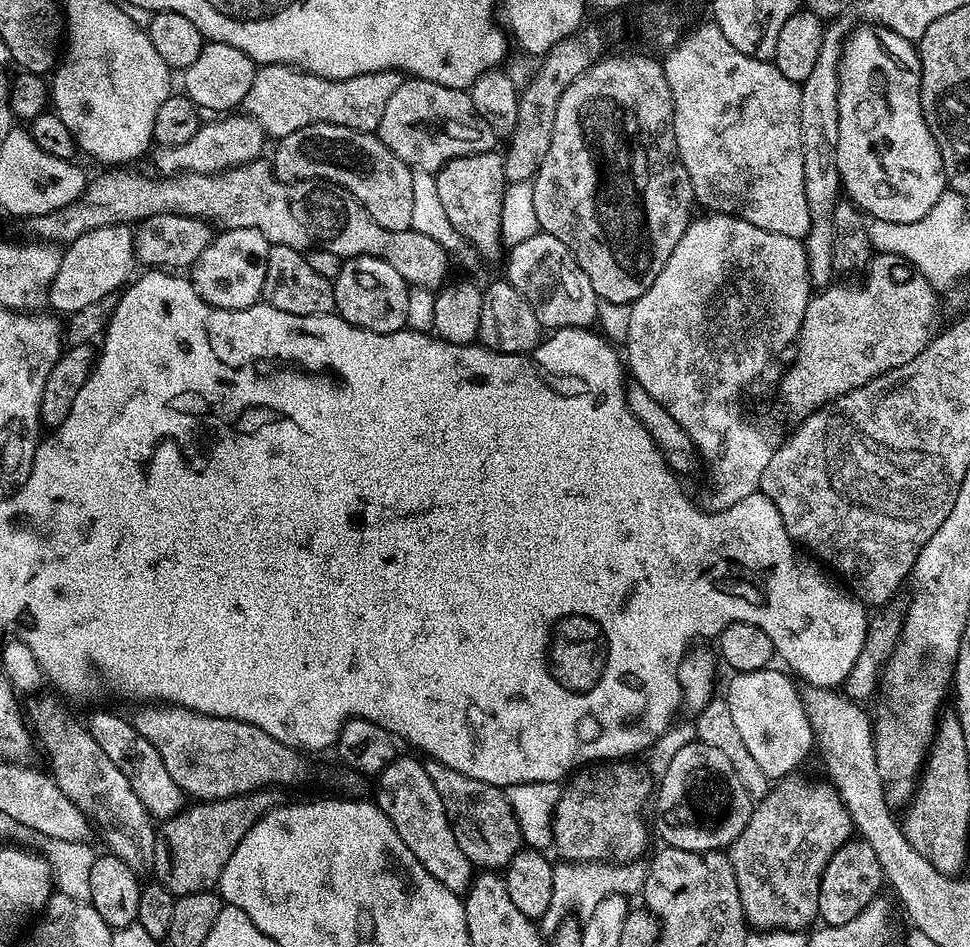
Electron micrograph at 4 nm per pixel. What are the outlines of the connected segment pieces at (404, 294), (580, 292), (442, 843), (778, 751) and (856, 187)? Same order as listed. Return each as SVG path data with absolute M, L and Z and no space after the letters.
M354 256L345 259L332 286L336 299L335 315L378 334L401 331L406 325L409 287L402 274L382 258Z
M539 231L536 236L509 247L507 252L506 279L524 295L526 302L530 302L541 326L548 330L555 330L558 328L592 328L597 323L601 301L597 297L594 286L590 286L590 278L586 278L586 270L578 266L574 254L565 244L558 242L558 238L554 238L549 232Z
M404 754L397 755L396 759L387 764L378 774L380 780L376 784L376 807L390 818L398 838L410 846L410 854L426 866L426 870L446 890L457 894L467 893L472 885L474 865L471 860L462 854L462 846L458 846L458 838L454 838L454 830L446 818L446 806L442 806L442 798L430 782L430 774L426 774L423 763L418 759L411 760Z
M773 668L735 673L728 684L726 699L746 750L758 762L762 774L775 782L782 776L793 775L812 748L814 752L814 737L801 689L796 689L797 681L787 671L775 672Z
M864 22L847 33L844 50L840 54L840 89L838 90L838 170L840 183L847 199L851 200L861 212L874 220L886 222L918 222L918 218L926 218L932 207L942 198L946 191L944 163L938 150L938 142L932 136L930 126L926 126L924 111L920 105L920 54L917 45L911 40L894 34L889 28L879 27L871 22Z

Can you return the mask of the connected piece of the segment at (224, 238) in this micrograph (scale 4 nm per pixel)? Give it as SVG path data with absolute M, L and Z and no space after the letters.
M229 228L215 235L202 250L202 254L190 269L190 279L196 286L196 293L216 308L242 310L249 308L263 297L266 282L266 258L269 243L258 230Z

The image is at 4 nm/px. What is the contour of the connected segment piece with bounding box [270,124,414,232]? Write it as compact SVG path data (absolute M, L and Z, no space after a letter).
M311 124L310 126L302 126L298 130L294 130L294 134L289 136L279 137L275 141L276 153L270 156L270 163L272 165L273 173L278 180L283 180L285 182L293 180L312 180L313 178L319 178L321 181L336 184L339 188L345 188L349 194L360 203L360 207L367 210L369 214L374 218L374 222L378 222L378 226L382 226L386 230L394 230L395 232L406 232L411 229L411 218L413 217L413 169L409 168L408 165L403 164L400 159L396 157L390 151L387 146L381 142L379 135L370 132L355 132L353 128L347 128L346 126L338 126L337 124Z

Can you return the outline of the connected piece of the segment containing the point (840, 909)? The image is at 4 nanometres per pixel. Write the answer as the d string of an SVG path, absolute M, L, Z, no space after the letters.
M853 838L847 840L830 858L826 870L822 874L822 882L818 890L819 919L827 927L842 926L850 922L850 918L858 918L870 901L877 899L876 892L885 883L884 871L880 869L878 854L874 854L870 842Z

